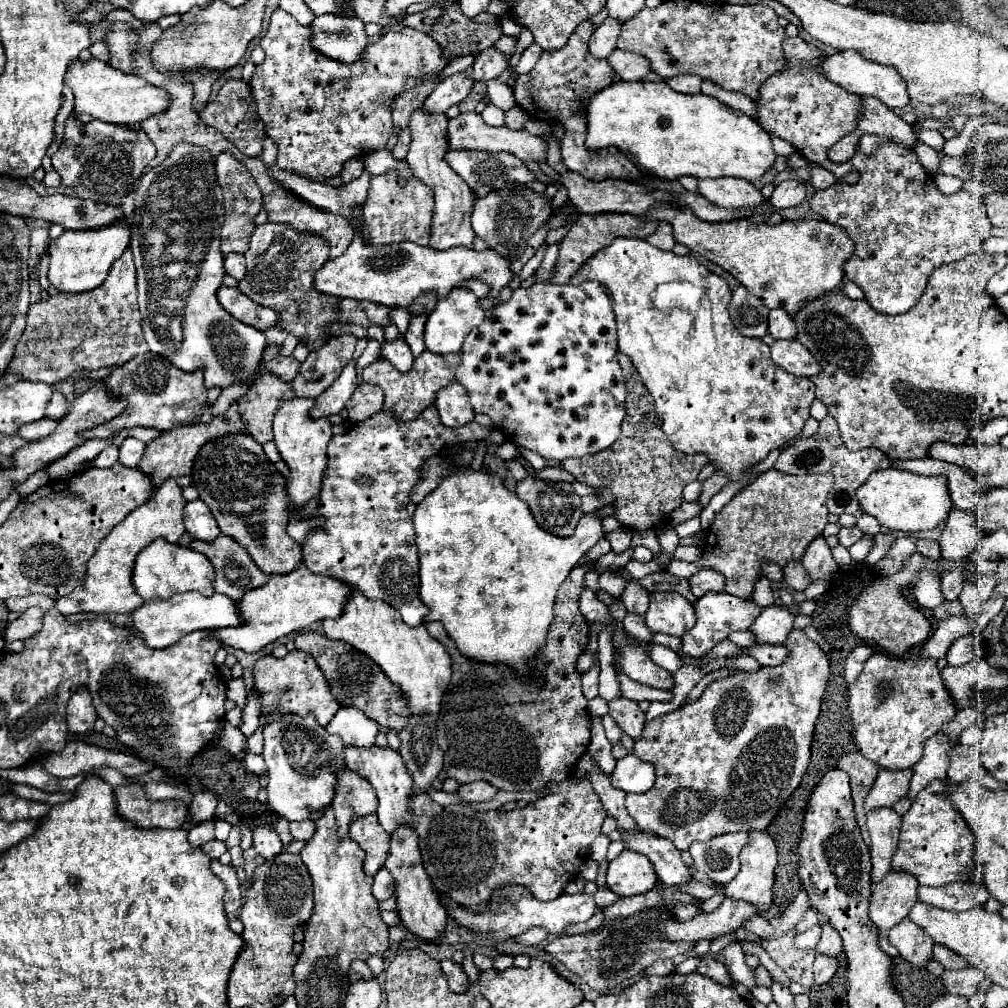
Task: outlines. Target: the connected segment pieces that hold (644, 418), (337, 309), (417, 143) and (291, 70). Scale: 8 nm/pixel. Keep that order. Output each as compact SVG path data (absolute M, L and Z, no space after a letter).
M621 352L617 354L617 362L623 368L627 382L627 416L623 420L619 440L599 454L563 460L559 468L573 474L575 480L589 484L597 498L607 494L613 496L613 518L617 518L623 526L633 530L661 528L669 522L669 516L679 502L683 502L683 486L697 480L697 472L709 462L709 458L705 454L683 454L671 448L665 432L661 430L653 398L643 386L633 362Z
M265 222L255 228L245 258L247 276L239 282L239 290L253 302L277 310L281 314L279 326L283 324L287 332L307 340L309 348L319 348L325 344L329 334L323 326L333 320L361 324L365 328L369 324L383 328L389 324L391 308L381 308L381 304L365 304L365 300L337 300L337 296L325 296L313 288L315 272L329 260L329 244L325 244L321 236L297 232L295 228L289 228L289 224Z
M417 108L417 112L413 112L413 118L409 118L409 130L411 130L413 140L411 140L409 154L405 160L409 162L413 176L421 178L425 184L433 186L435 190L435 214L433 214L429 246L435 250L449 250L455 246L471 248L475 232L467 216L471 216L475 200L465 180L461 180L461 176L457 176L449 168L449 164L445 164L443 156L447 152L447 116L443 112L427 114L423 108Z
M281 8L273 12L269 30L261 38L259 46L265 50L265 60L255 68L249 86L261 122L265 124L265 132L269 138L275 140L279 148L277 164L281 168L299 172L301 176L319 184L335 178L349 158L365 156L369 154L369 150L385 148L389 136L393 134L391 100L403 92L405 80L437 74L447 64L441 56L441 46L435 40L407 26L397 32L391 30L383 34L377 42L367 44L365 56L361 56L361 60L355 60L353 64L329 60L327 56L313 52L309 44L309 26L297 24L297 20Z

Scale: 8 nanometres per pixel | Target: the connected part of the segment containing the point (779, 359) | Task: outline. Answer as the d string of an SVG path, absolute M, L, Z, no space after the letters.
M775 340L771 344L771 358L777 366L795 376L809 378L821 372L821 366L813 358L813 354L797 340Z

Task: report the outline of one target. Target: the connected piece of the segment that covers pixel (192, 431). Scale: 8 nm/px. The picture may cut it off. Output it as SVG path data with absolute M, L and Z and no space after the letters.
M233 402L225 414L213 416L211 422L207 422L207 424L197 422L197 424L189 424L189 426L177 426L169 432L161 432L159 438L155 438L147 444L145 454L139 462L139 468L143 472L147 472L149 476L153 476L155 486L161 486L163 480L169 476L173 476L179 486L189 486L191 484L193 460L195 460L197 452L201 450L201 446L207 444L209 440L215 440L217 436L227 436L227 434L247 434L245 424L241 420L241 414L237 412L237 402Z

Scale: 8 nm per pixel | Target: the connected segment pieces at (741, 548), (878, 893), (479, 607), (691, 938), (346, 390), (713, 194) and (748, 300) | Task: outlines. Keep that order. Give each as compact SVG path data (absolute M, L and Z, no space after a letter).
M775 468L759 474L715 516L707 530L703 560L699 564L672 560L666 571L676 577L690 578L699 568L713 568L725 576L729 594L749 598L755 580L761 576L761 562L773 560L785 566L789 560L799 560L809 542L823 532L831 486L831 474L789 476Z
M891 868L887 876L871 886L871 906L869 918L879 930L889 930L897 922L901 922L909 908L917 902L917 878L909 876L907 872Z
M453 466L449 470L451 474L441 478L439 486L427 494L415 508L415 514L413 514L413 522L415 522L415 544L417 544L417 550L419 550L419 560L421 560L421 570L419 570L419 594L421 594L421 600L429 606L429 616L425 616L425 622L441 622L447 630L447 634L455 640L457 648L461 650L461 654L473 658L473 660L485 660L485 662L505 662L505 664L511 664L519 674L525 674L525 660L533 658L533 654L545 644L545 634L547 634L547 628L553 620L553 604L555 604L555 592L559 588L559 584L567 578L567 574L573 570L573 566L597 544L597 540L603 536L603 530L601 530L601 520L595 516L595 514L585 514L579 522L577 522L577 528L575 528L575 534L569 536L569 538L557 538L549 532L545 532L535 520L533 520L533 514L529 512L529 504L525 504L515 492L507 490L501 482L501 478L497 474L489 474L483 466L479 470L471 468L471 466Z
M725 898L721 906L713 914L701 914L689 922L669 920L661 926L661 936L677 942L697 942L701 938L713 940L717 936L729 934L737 928L741 928L741 920L749 920L749 916L759 914L753 904L741 904L741 900L729 900Z
M351 360L345 370L341 372L341 376L315 400L315 406L311 408L311 416L313 418L327 418L333 414L339 414L347 400L351 398L353 390L357 388L359 378L357 378L357 360Z
M737 178L699 180L699 194L703 194L709 202L723 208L757 206L765 200L751 182L737 180Z
M739 286L733 290L729 308L731 308L731 320L741 334L751 338L763 338L767 334L769 308L765 308L761 298L749 294L747 288Z

